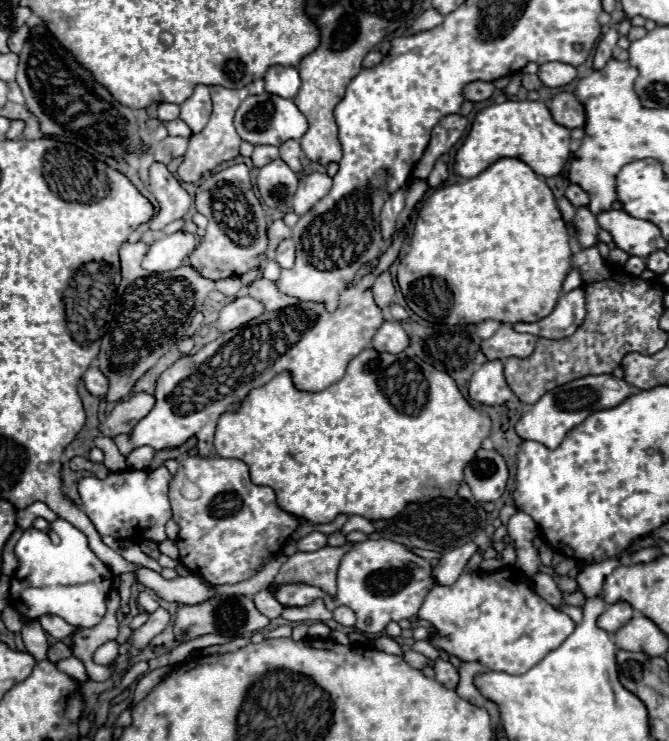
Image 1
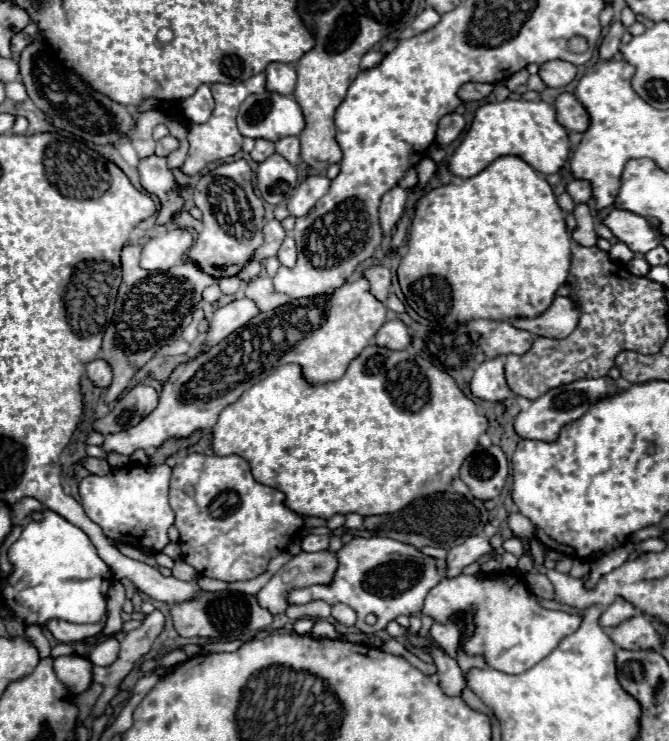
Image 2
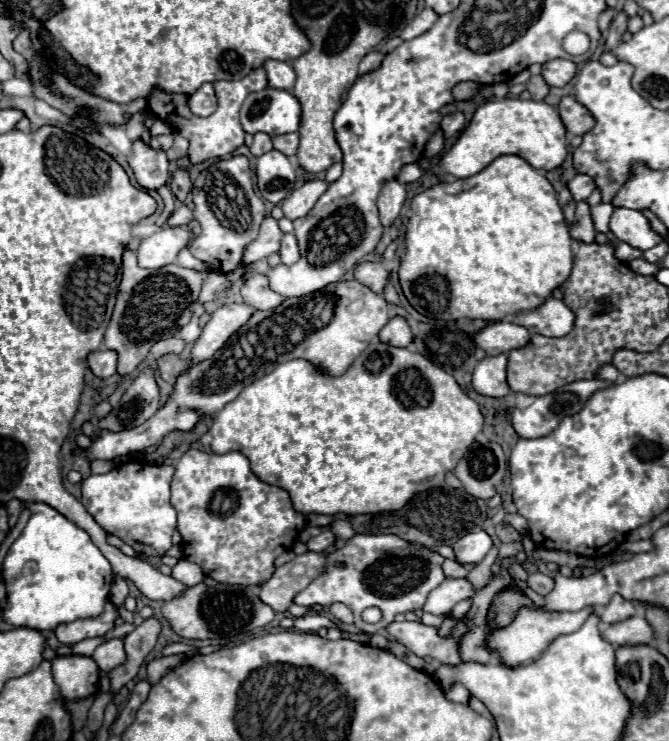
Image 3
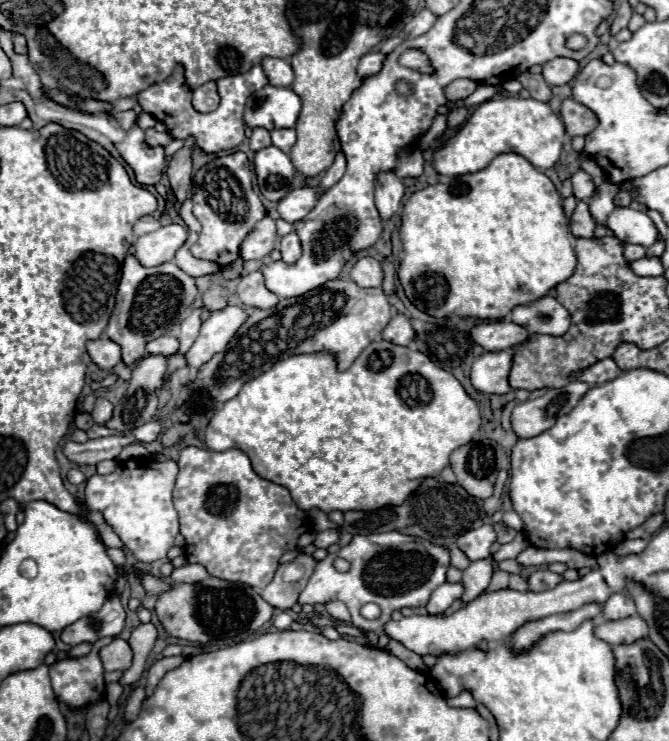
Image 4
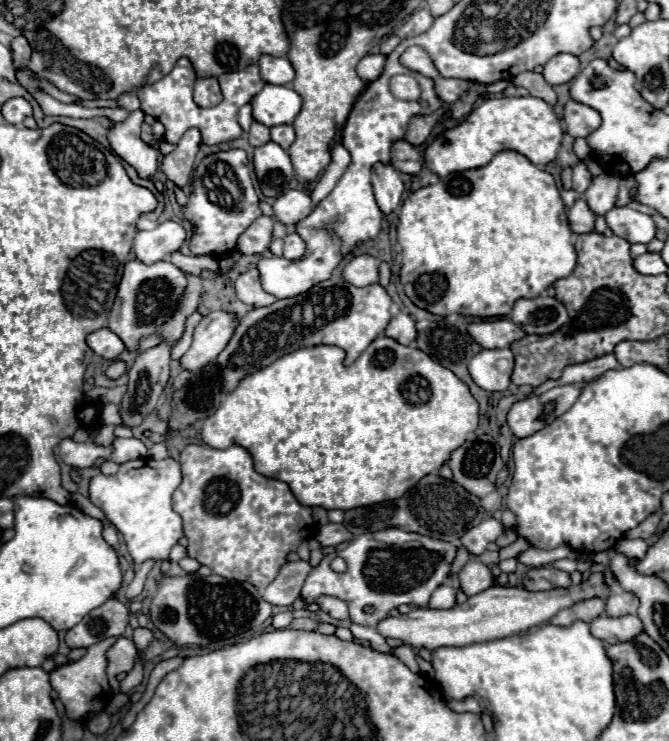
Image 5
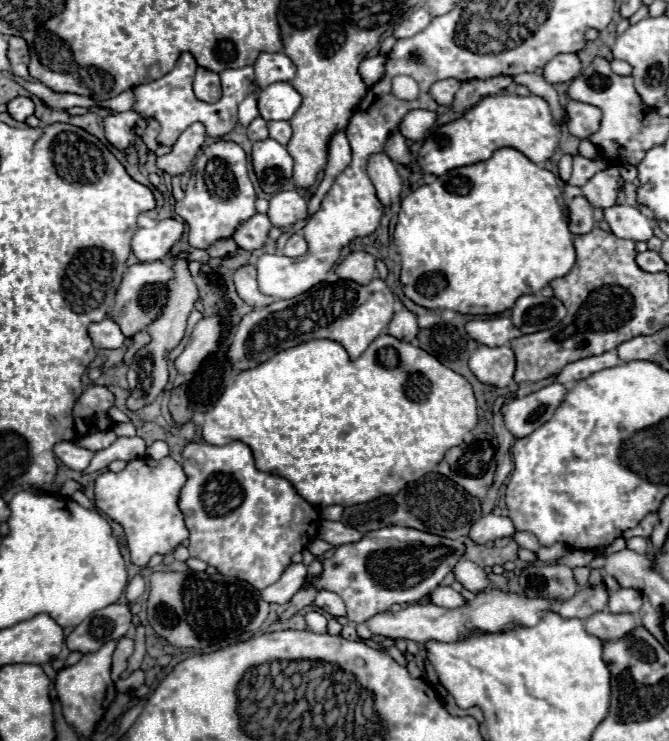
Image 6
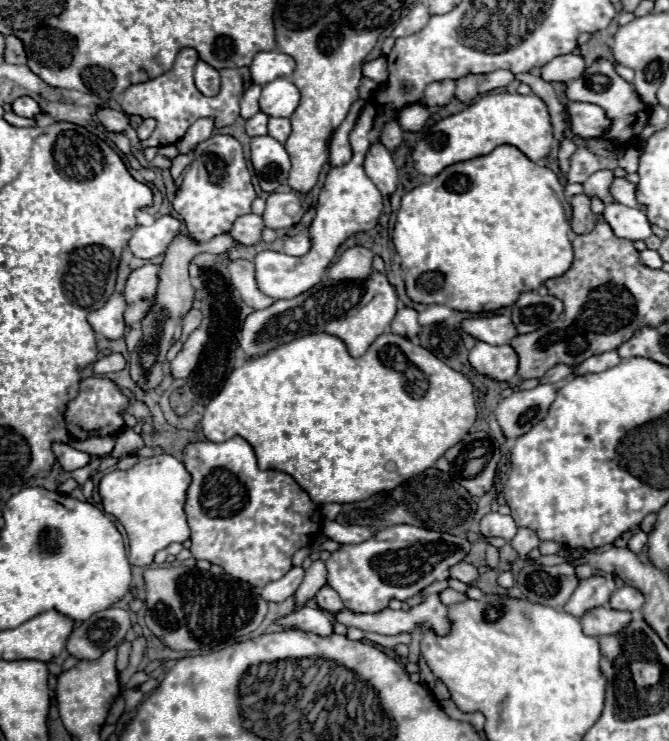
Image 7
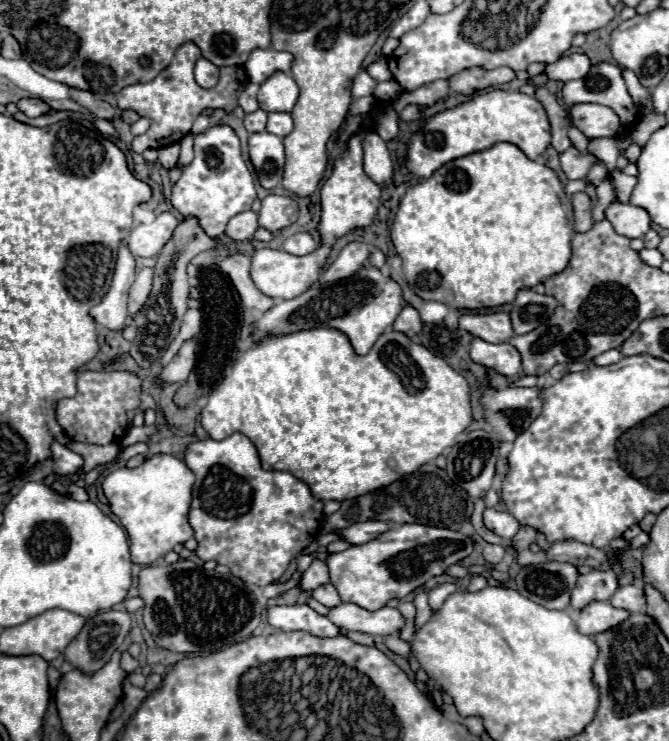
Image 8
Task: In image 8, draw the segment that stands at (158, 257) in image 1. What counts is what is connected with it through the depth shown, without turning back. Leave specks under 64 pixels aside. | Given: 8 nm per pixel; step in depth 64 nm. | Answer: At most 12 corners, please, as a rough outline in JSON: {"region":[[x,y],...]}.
{"region":[[170,212],[152,224],[136,226],[128,236],[134,256],[158,256],[178,218]]}

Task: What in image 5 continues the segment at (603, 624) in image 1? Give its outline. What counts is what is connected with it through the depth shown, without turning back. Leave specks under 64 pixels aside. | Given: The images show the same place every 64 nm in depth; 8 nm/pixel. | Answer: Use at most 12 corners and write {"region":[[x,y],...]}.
{"region":[[630,592],[606,598],[608,616],[636,614],[638,600]]}

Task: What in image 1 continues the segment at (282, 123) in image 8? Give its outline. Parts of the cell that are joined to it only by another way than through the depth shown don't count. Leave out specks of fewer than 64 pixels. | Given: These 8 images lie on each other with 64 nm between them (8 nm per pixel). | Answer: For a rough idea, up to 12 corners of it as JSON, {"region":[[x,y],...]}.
{"region":[[298,140],[280,146],[282,158],[296,174],[302,172]]}

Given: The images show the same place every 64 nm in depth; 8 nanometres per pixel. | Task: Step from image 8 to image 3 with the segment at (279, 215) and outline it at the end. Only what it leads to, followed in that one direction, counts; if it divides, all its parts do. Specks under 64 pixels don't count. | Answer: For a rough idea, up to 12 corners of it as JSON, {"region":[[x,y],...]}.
{"region":[[308,180],[282,202],[290,220],[306,216],[326,192],[326,180]]}

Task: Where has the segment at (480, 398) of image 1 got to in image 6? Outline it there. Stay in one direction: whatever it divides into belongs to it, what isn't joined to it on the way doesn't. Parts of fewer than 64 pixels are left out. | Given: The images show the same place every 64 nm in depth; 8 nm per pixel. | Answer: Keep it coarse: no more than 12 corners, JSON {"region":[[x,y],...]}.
{"region":[[478,346],[468,366],[482,384],[506,388],[510,346]]}

